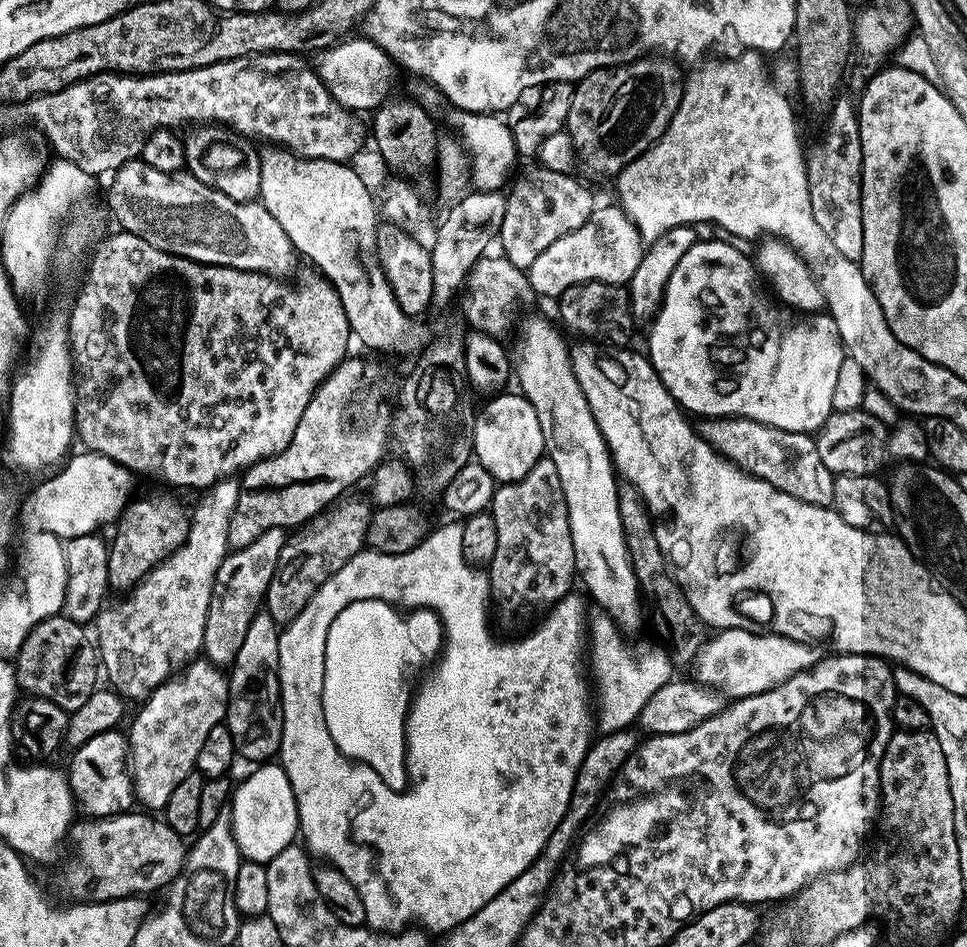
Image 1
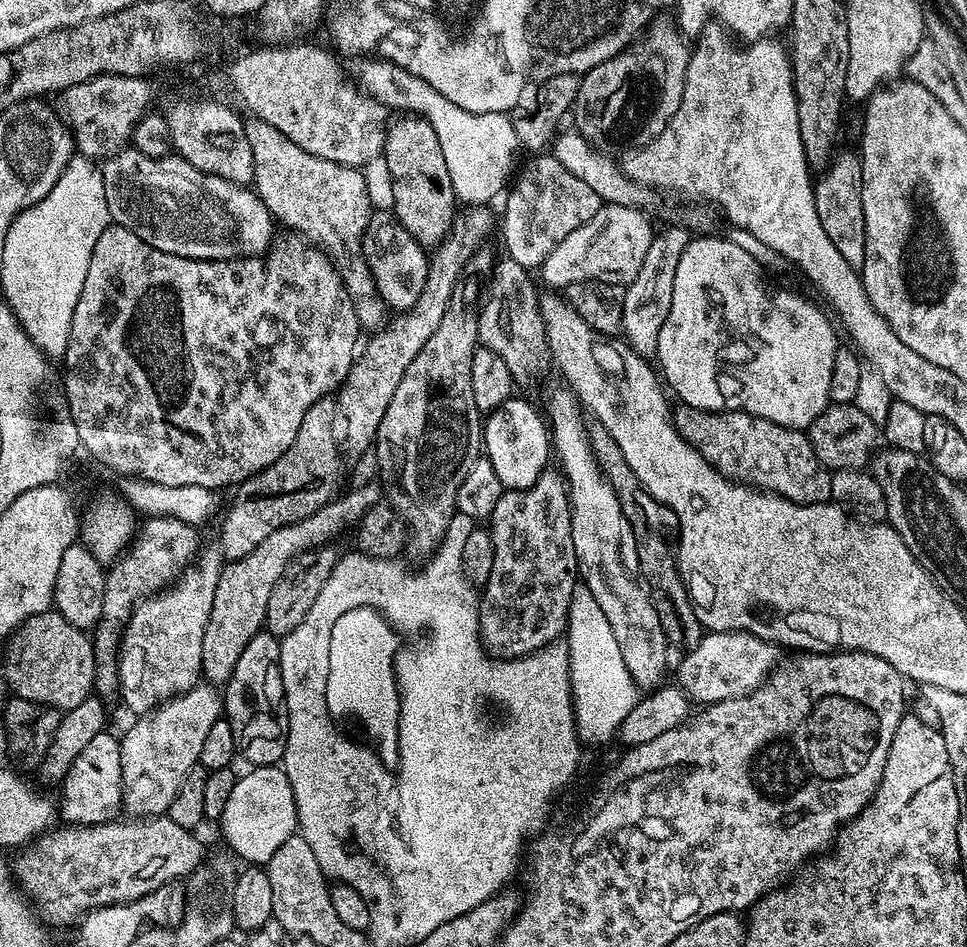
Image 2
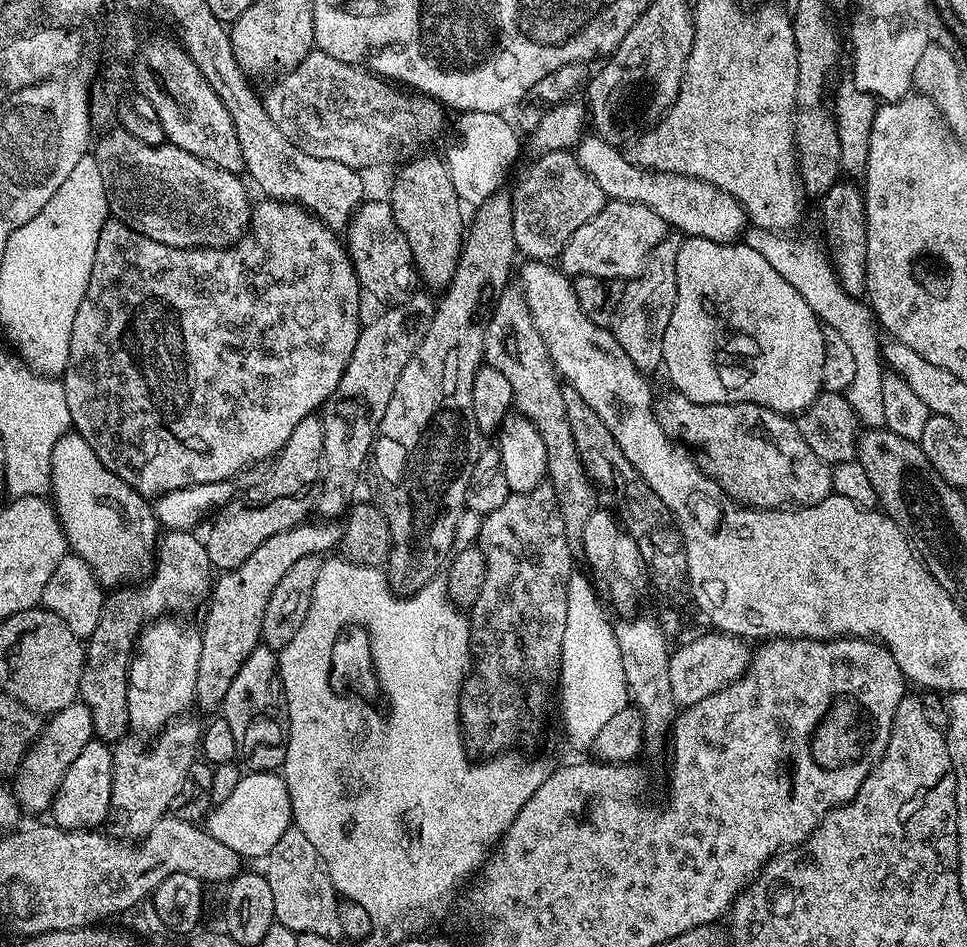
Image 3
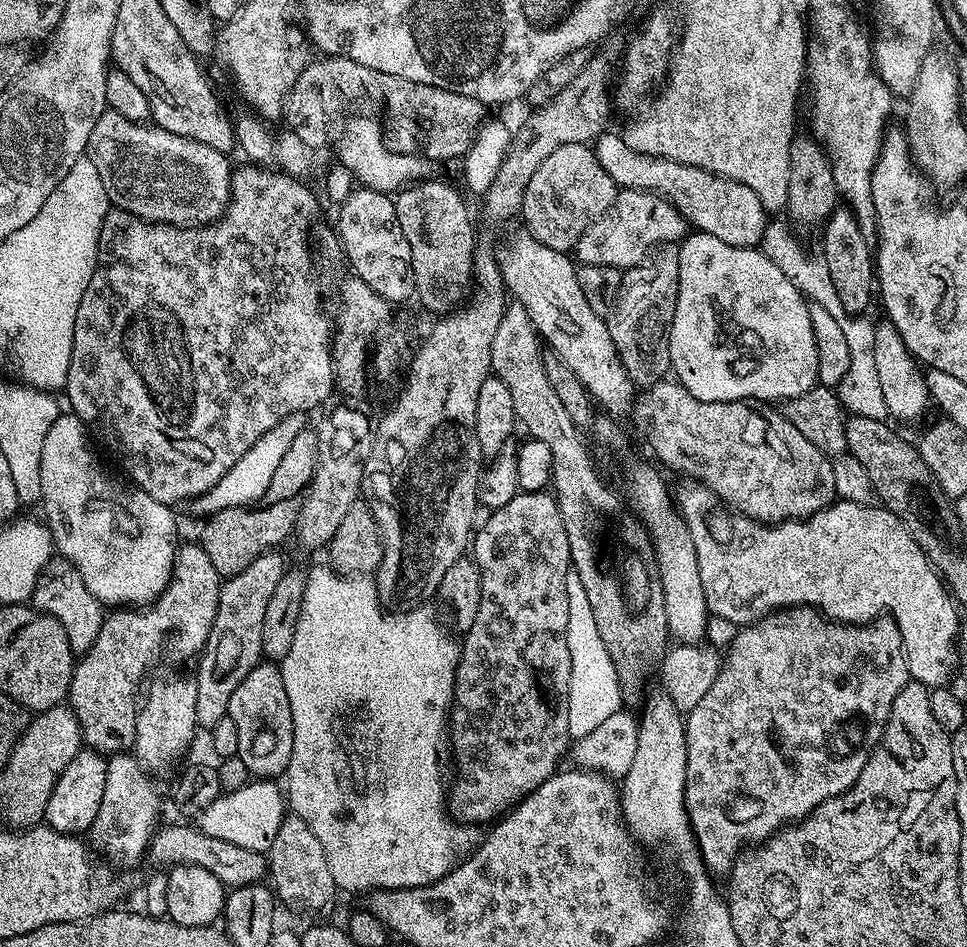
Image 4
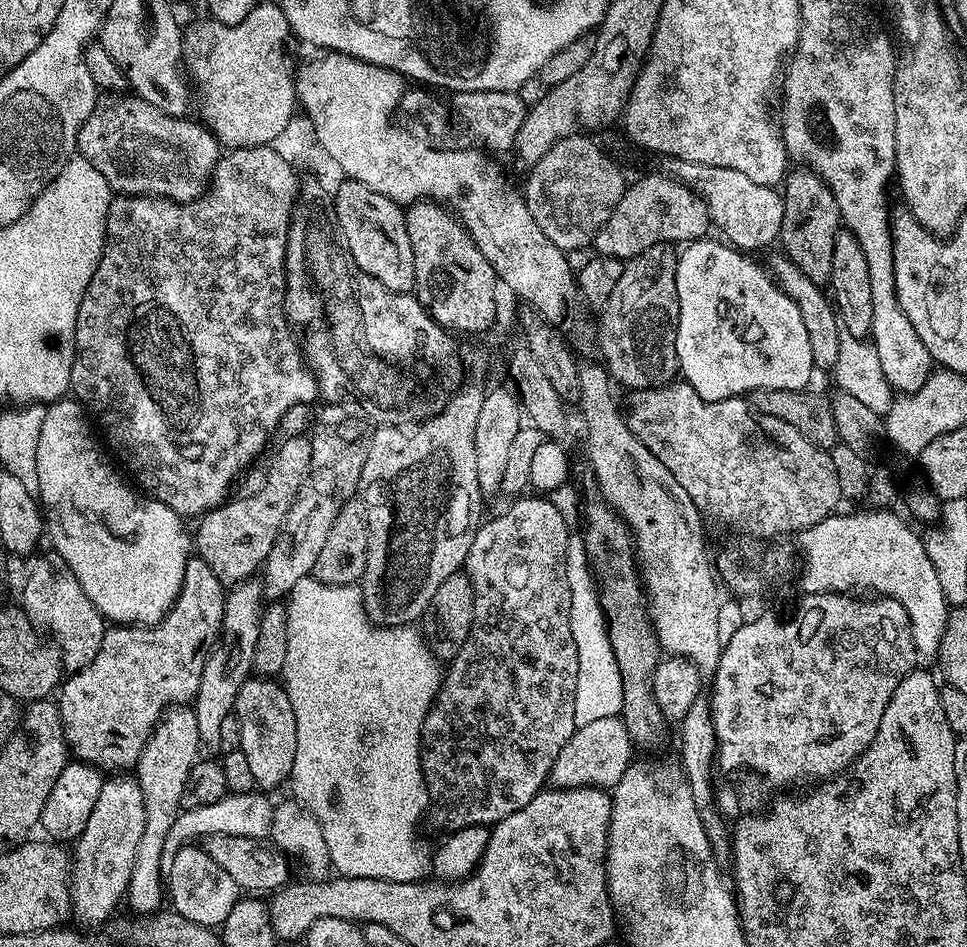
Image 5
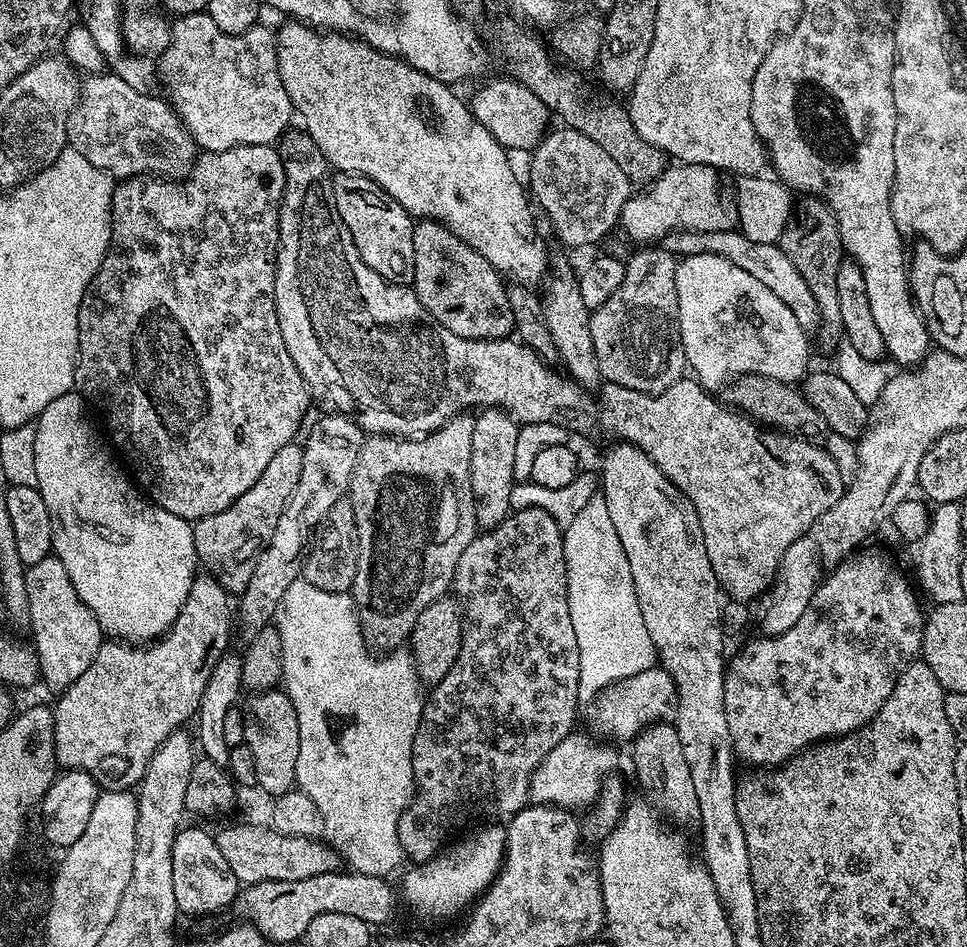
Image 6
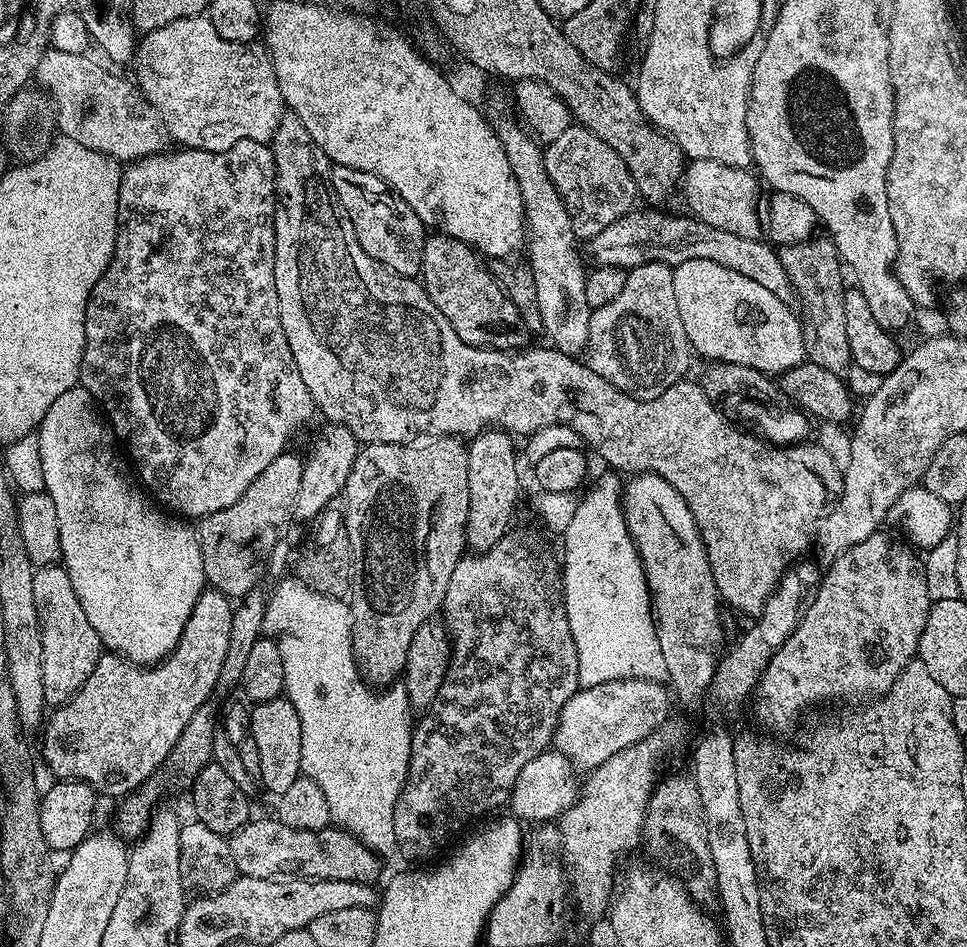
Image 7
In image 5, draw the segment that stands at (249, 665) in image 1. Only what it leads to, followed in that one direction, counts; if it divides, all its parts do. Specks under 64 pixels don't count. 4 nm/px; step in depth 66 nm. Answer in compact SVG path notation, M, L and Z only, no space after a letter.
M253 675L242 686L242 690L238 690L238 698L236 699L236 706L234 714L238 718L238 722L242 726L242 738L240 739L240 749L242 754L246 754L246 759L250 766L250 770L254 773L254 782L256 788L260 790L268 790L264 788L276 788L280 783L287 781L292 775L292 767L294 766L294 750L298 750L298 726L294 722L294 706L290 706L290 698L286 694L283 683L277 682L272 678L265 678L263 676Z

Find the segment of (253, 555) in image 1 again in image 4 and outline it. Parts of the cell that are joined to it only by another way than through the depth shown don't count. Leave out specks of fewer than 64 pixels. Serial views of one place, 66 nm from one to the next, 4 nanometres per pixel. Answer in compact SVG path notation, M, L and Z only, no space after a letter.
M279 551L263 552L261 556L254 558L254 562L250 562L250 566L246 566L246 570L227 577L220 585L218 610L214 614L214 622L210 626L210 634L206 638L204 649L198 653L200 665L197 666L196 672L194 671L196 689L198 690L196 723L201 729L211 730L214 726L218 726L218 722L222 722L222 718L228 715L230 697L234 694L234 690L238 690L242 678L246 678L246 674L250 674L250 670L254 670L254 666L261 663L264 656L262 621L266 618L266 602L270 602L270 598L274 595L274 589L277 588L278 582L284 577L286 571L283 558L276 552Z

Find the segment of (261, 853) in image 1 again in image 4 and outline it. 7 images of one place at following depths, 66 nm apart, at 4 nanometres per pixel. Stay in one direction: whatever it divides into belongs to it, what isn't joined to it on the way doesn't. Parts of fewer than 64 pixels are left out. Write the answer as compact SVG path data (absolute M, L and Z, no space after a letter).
M252 778L242 790L223 793L210 806L200 809L200 831L210 838L222 838L222 842L234 842L234 846L246 846L246 850L267 853L286 815L286 796L276 784L268 778Z

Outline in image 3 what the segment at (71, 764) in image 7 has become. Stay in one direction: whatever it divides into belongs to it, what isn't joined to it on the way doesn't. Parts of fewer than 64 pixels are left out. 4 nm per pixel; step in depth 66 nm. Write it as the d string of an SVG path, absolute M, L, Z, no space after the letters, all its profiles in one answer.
M165 531L159 537L147 579L131 586L117 587L105 595L102 618L98 618L94 634L86 640L79 695L90 710L97 740L115 742L129 735L128 663L132 660L140 631L146 624L169 614L188 614L184 612L209 595L214 583L214 569L204 540L196 535L195 531Z

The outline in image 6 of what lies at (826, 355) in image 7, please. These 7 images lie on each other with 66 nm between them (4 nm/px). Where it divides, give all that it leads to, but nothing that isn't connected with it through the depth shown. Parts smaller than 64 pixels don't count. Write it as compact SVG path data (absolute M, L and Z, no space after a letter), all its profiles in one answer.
M804 198L798 204L798 211L793 215L792 221L784 227L784 233L779 238L781 250L794 262L798 274L806 278L806 286L810 286L814 294L814 302L818 302L820 327L818 336L824 340L841 339L844 327L842 326L842 313L838 311L838 266L845 263L846 253L844 243L840 237L840 227L834 214L828 209L825 200Z

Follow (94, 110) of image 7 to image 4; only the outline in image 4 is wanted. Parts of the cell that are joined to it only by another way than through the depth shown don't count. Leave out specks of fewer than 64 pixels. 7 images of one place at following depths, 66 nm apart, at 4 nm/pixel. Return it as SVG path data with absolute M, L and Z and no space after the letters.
M106 110L94 122L94 130L90 130L86 159L94 162L94 167L98 170L98 178L102 178L102 186L106 186L109 205L113 209L128 212L131 216L137 216L139 220L146 220L150 224L171 224L173 228L198 228L206 224L215 224L221 216L229 211L230 201L233 198L232 173L234 171L233 165L228 165L229 157L202 142L194 142L190 138L182 138L182 134L172 134L170 130L157 128L148 122L139 124L130 118L122 118L122 114Z

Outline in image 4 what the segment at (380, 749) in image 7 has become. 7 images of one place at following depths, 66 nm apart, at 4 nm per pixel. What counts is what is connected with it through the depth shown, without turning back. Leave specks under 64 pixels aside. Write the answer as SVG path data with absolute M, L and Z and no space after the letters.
M321 562L317 568L307 569L308 581L306 582L306 590L302 594L302 608L298 614L298 626L294 630L294 642L290 645L290 654L286 654L286 658L279 661L278 667L282 674L282 682L286 690L286 698L290 698L290 710L294 718L294 750L290 754L290 777L292 776L292 796L290 792L290 808L295 816L302 818L302 822L306 822L306 826L310 826L310 830L314 830L314 834L318 838L318 842L322 842L326 859L330 864L330 870L333 871L334 882L337 889L348 892L356 891L361 894L367 894L378 888L421 888L427 884L438 882L444 877L444 871L440 869L440 820L441 807L446 803L446 780L444 784L444 768L440 765L440 743L443 745L446 740L446 729L440 725L440 704L446 707L452 707L452 691L456 685L456 663L460 660L460 648L452 641L452 636L446 629L440 628L440 624L427 612L427 607L412 608L408 612L399 610L386 610L384 605L380 603L378 594L376 593L376 582L371 575L367 576L342 576L335 572L327 563Z

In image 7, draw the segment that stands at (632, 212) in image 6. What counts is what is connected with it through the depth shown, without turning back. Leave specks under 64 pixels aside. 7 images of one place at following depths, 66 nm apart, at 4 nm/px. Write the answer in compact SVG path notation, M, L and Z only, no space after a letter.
M688 160L678 188L681 193L684 191L684 204L688 207L685 209L696 219L706 222L710 226L718 226L718 230L730 230L730 234L738 234L742 238L761 239L762 200L760 204L760 188L762 189L762 184L748 168L726 166L726 162L714 162L713 160Z

